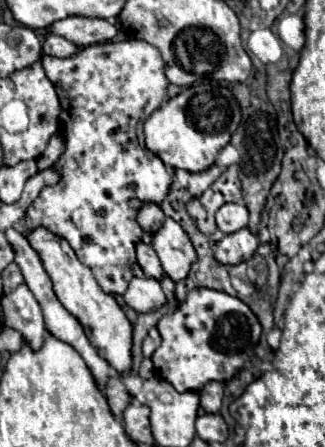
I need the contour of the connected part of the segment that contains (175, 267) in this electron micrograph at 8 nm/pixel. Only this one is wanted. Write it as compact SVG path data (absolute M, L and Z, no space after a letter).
M166 218L158 234L152 236L152 248L156 250L164 272L174 282L184 280L198 258L188 234L172 218Z

